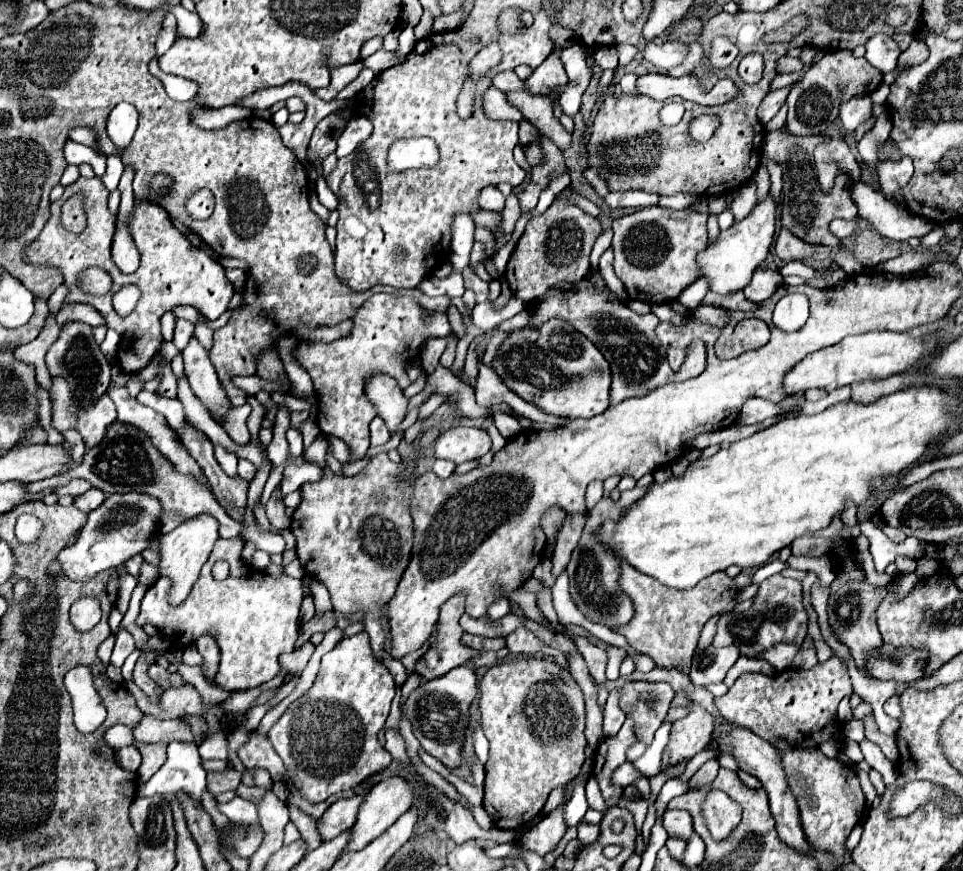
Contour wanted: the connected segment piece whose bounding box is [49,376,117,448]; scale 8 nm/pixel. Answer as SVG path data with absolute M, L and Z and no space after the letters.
M63 376L51 378L49 396L51 396L51 406L53 406L51 426L59 434L63 434L65 430L79 432L85 442L85 448L95 448L103 440L107 426L117 418L115 404L107 394L99 396L87 408L77 406L71 394L71 386Z

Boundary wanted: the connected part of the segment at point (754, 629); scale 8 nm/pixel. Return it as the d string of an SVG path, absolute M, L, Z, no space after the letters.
M775 574L759 584L759 590L747 612L721 614L717 622L717 634L713 638L713 646L723 648L735 644L743 656L755 658L757 654L769 650L779 642L801 644L805 636L807 636L807 612L801 602L801 582Z

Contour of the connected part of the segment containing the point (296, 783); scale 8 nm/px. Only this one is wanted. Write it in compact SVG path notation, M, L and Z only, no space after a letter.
M367 632L343 638L329 654L325 654L309 692L295 700L267 734L275 752L281 756L289 776L293 778L293 782L289 782L291 790L301 790L309 802L323 802L331 794L351 790L371 774L389 766L391 754L379 744L377 734L383 730L393 696L395 680L385 664L375 660Z

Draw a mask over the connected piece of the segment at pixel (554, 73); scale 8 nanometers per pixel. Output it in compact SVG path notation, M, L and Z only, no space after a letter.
M555 46L555 50L549 54L549 58L543 64L539 64L533 70L533 74L525 80L531 94L551 96L551 98L559 96L559 92L555 92L553 88L563 86L567 82L567 72L565 72L559 56L561 56L561 48Z

